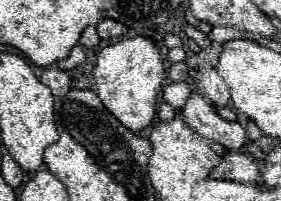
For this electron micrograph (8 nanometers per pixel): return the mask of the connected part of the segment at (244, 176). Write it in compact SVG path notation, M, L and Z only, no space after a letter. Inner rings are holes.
M229 151L221 163L209 173L213 179L229 179L239 183L253 183L259 177L259 169L253 159L241 151Z

